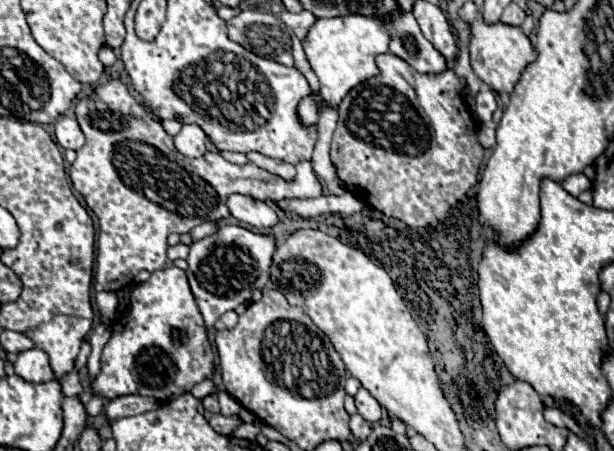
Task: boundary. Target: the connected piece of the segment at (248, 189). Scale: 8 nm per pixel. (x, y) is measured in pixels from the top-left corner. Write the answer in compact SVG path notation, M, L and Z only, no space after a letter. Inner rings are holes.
M108 81L106 85L96 87L94 95L82 99L76 107L78 123L86 135L84 147L78 149L76 161L70 165L70 179L74 189L84 197L86 205L94 211L100 225L98 249L96 249L96 291L118 291L134 281L138 271L158 271L170 267L172 261L166 257L168 235L170 233L188 233L202 221L222 221L230 213L226 209L226 197L230 193L242 193L260 201L272 199L308 199L320 197L324 187L316 177L310 161L302 161L296 165L296 177L292 181L284 181L260 169L252 163L234 165L228 163L220 153L206 153L198 159L188 159L180 155L170 139L170 135L162 129L160 121L148 117L146 109L136 103L136 99L128 93L122 81Z

